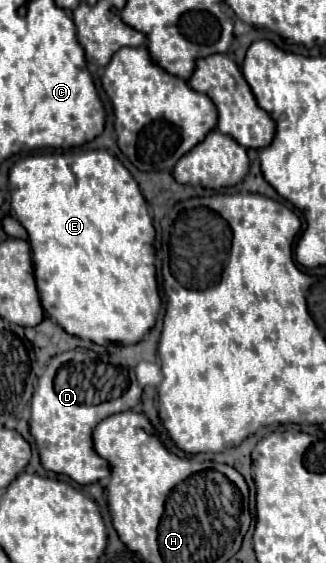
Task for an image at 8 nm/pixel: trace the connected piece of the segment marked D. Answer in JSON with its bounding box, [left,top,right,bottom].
[31,348,143,484]

